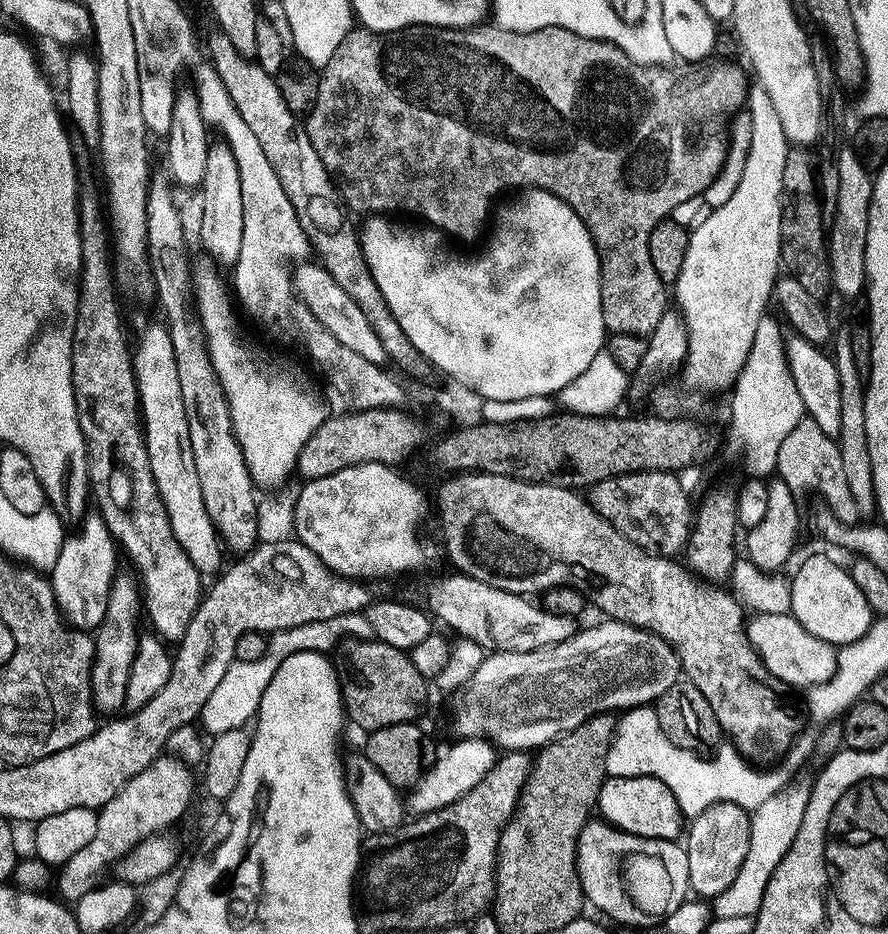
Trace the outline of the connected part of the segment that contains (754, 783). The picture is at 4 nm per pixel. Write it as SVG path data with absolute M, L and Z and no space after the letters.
M655 711L628 714L619 721L617 737L607 758L607 770L611 779L650 777L661 781L674 794L685 817L692 820L718 804L734 804L744 811L755 812L790 784L792 775L788 771L756 770L757 767L740 755L738 748L725 745L717 747L716 757L706 761L696 752L677 747L665 734Z

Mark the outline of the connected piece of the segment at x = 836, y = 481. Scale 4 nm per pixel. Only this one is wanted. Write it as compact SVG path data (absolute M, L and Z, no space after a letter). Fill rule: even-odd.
M811 418L805 419L797 429L782 443L778 454L778 476L785 480L797 493L813 492L816 498L827 504L830 510L843 523L859 525L861 523L857 503L850 492L846 473L843 469L840 445L829 433Z

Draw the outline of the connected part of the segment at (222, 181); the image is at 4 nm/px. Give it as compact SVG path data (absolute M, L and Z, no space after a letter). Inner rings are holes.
M226 143L212 144L208 149L207 158L208 164L202 185L204 202L200 240L214 259L234 266L240 261L242 238L245 234L245 202L242 197L241 172L238 170L232 148Z

